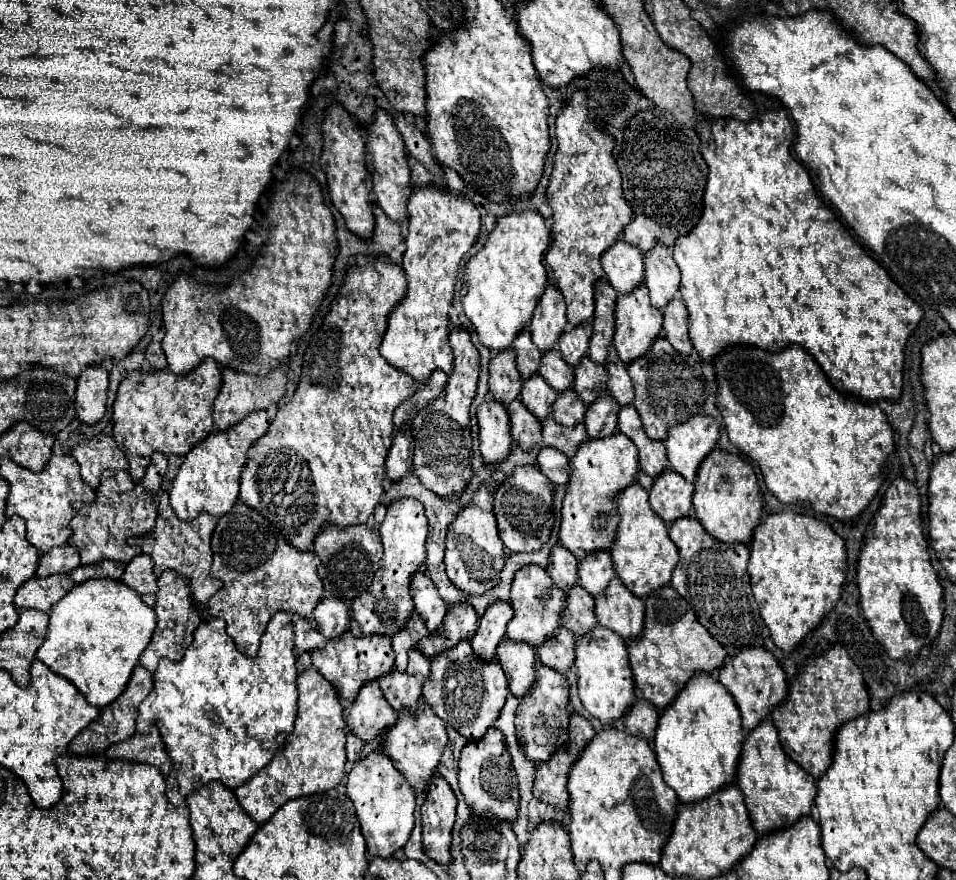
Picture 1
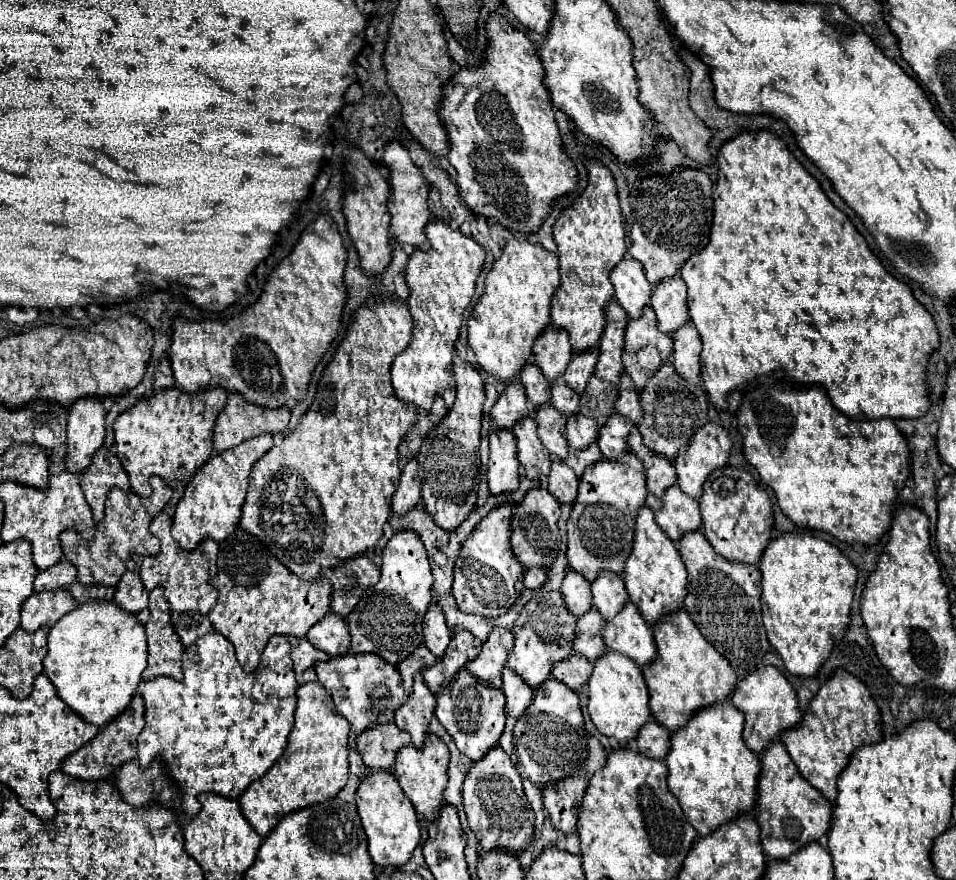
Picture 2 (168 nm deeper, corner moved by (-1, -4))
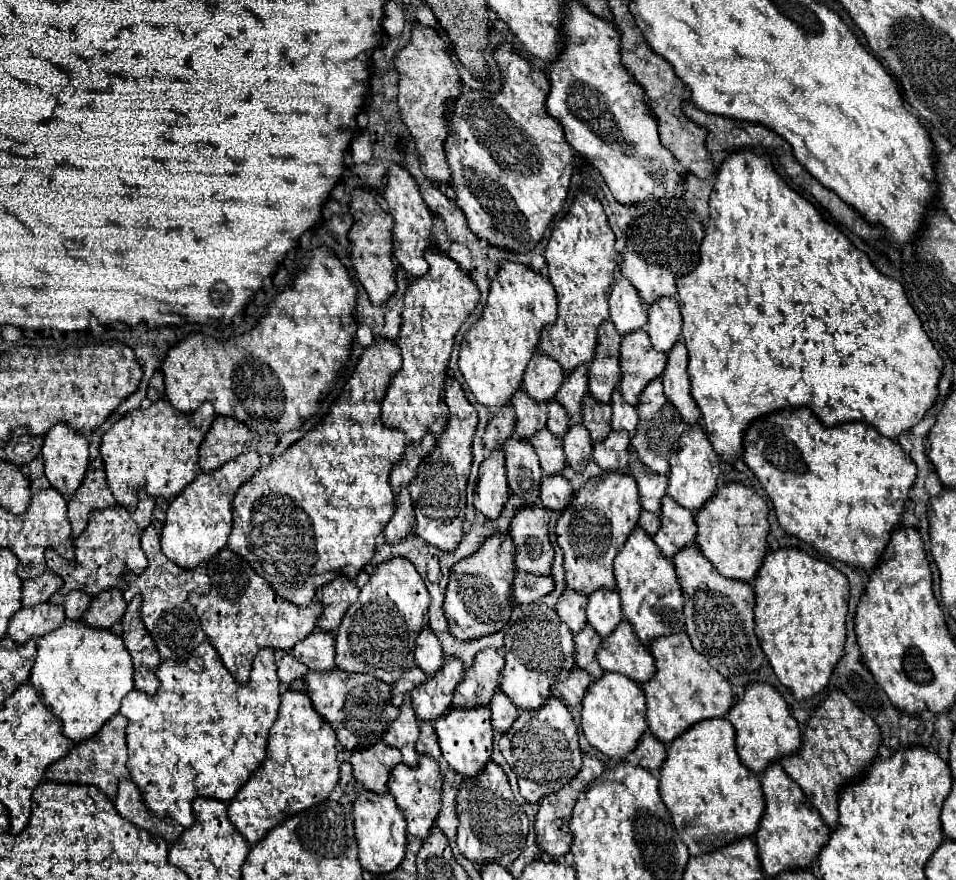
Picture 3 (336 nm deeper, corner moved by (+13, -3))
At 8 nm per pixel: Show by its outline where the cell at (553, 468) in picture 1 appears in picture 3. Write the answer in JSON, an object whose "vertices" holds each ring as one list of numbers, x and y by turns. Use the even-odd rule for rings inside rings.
{"vertices":[[545,475,541,479,541,493,539,499,543,507,553,511,563,511,573,499,573,487,565,481,563,475]]}

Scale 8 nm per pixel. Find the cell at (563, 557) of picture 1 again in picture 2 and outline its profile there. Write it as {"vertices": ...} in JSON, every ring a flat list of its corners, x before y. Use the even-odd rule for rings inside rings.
{"vertices":[[571,568,567,570,567,576,563,580,561,594,563,594,563,600,569,612,575,616,583,616,593,606,591,604,591,584]]}

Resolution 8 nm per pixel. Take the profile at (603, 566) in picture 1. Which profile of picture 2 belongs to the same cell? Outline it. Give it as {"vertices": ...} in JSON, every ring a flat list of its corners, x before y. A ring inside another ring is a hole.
{"vertices":[[601,574,591,584,591,592,593,592,593,606,601,612,601,616,607,622,613,620,629,600,623,578,619,574]]}

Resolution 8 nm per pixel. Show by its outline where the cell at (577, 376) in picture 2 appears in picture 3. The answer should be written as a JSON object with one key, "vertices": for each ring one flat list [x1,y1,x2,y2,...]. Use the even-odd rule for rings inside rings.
{"vertices":[[589,363,579,365,577,369,565,373,563,385,555,397,555,401,559,401,565,407,565,411,573,421,579,419,581,401,583,401,583,395,587,393,587,373,589,373]]}

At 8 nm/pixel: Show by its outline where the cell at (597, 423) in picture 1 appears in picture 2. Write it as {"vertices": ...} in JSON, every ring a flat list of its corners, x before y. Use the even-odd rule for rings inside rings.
{"vertices":[[613,414,607,420,607,424,599,430,599,440,597,440,597,444,603,452,603,458,615,460,615,458,621,458,625,452,629,452,627,438,629,438,631,428,633,428,633,424,627,422,619,414]]}

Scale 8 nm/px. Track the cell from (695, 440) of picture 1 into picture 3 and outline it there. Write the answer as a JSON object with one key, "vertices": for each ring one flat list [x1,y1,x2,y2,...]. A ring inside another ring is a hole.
{"vertices":[[691,425,679,441,677,453,671,457,671,471,669,471,669,489,667,495,671,495,679,505,687,507,689,511,701,509,705,501,709,501,715,495,717,489,717,477,719,477,719,455,715,453,713,445,709,443,705,431,701,425]]}

